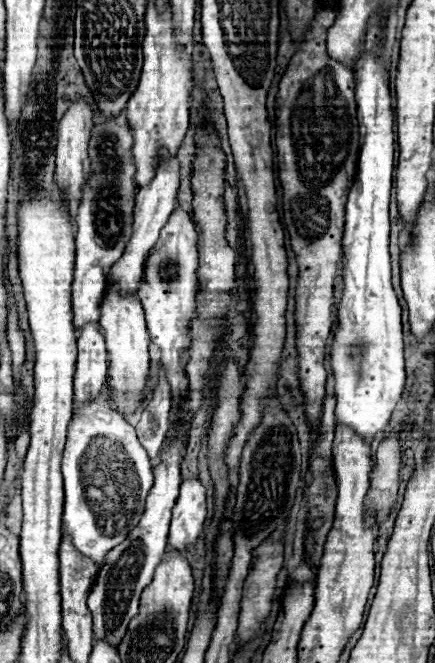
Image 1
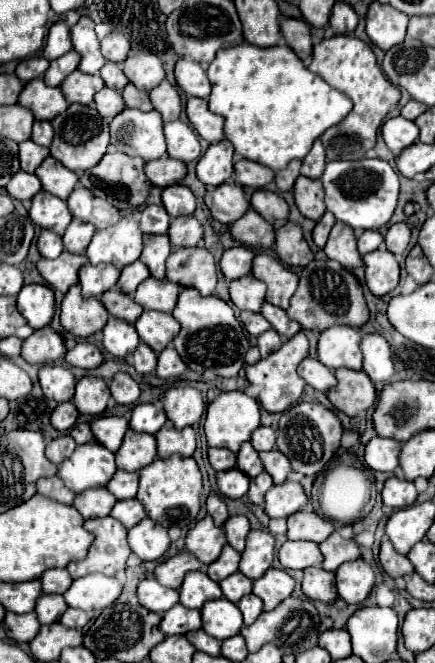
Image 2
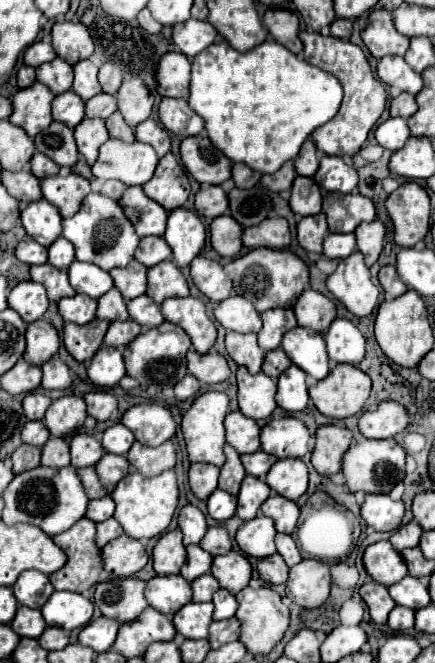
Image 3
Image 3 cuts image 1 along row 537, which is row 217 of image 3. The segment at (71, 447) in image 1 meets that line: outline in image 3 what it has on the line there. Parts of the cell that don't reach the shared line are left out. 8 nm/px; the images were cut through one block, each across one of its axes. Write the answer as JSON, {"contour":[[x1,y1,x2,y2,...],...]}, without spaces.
{"contour":[[90,192,84,198,80,210,72,218,62,220,62,228,62,236,76,248,76,260,92,262,104,270,124,268,134,258,134,252,140,244,140,236,132,228,132,222,124,218,122,206,100,192]]}

